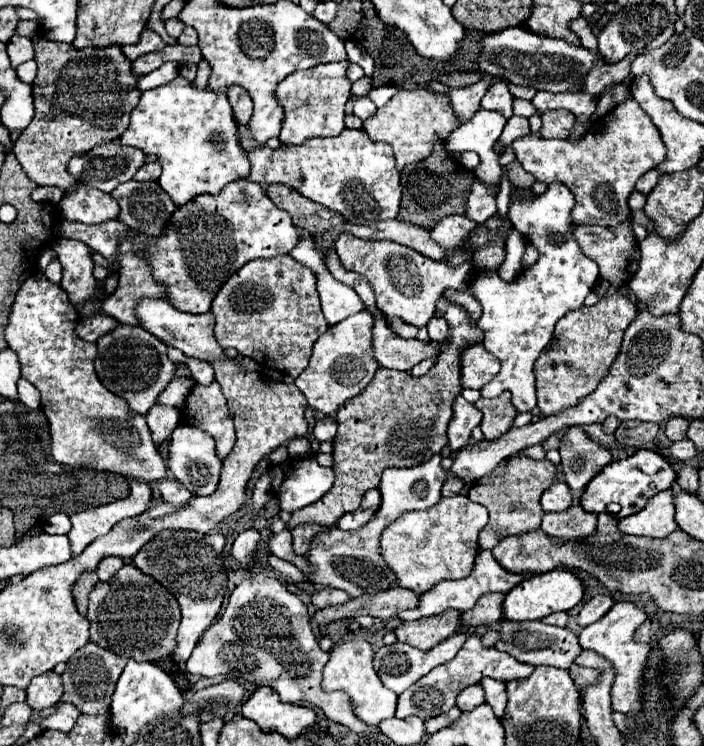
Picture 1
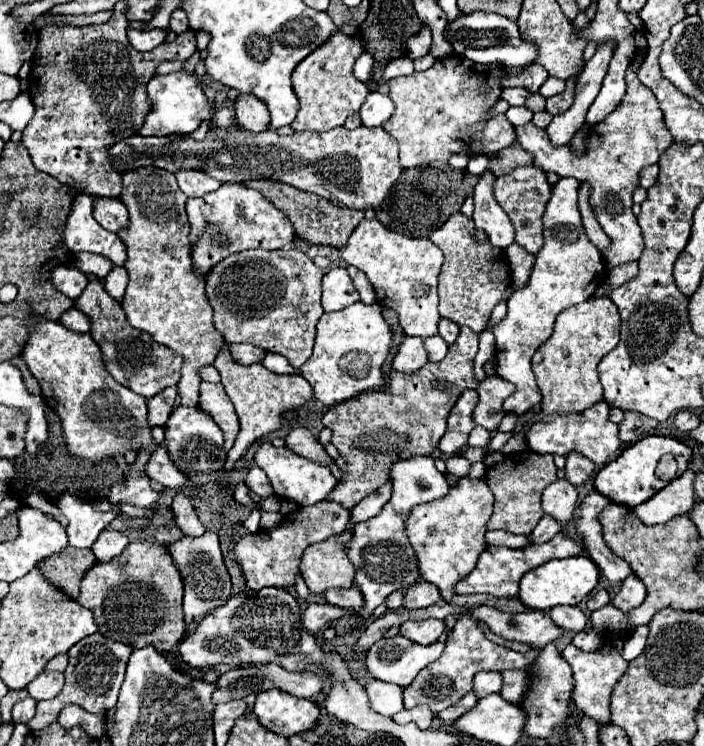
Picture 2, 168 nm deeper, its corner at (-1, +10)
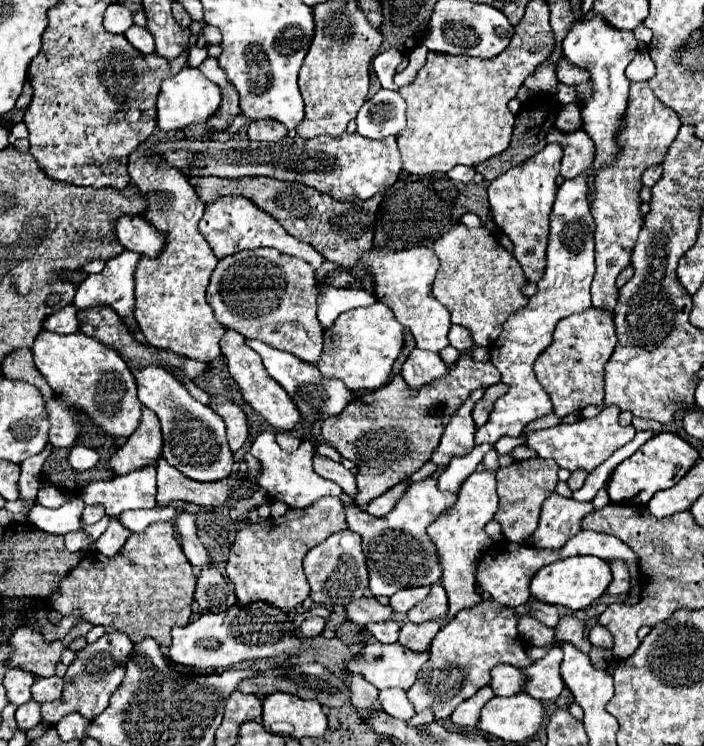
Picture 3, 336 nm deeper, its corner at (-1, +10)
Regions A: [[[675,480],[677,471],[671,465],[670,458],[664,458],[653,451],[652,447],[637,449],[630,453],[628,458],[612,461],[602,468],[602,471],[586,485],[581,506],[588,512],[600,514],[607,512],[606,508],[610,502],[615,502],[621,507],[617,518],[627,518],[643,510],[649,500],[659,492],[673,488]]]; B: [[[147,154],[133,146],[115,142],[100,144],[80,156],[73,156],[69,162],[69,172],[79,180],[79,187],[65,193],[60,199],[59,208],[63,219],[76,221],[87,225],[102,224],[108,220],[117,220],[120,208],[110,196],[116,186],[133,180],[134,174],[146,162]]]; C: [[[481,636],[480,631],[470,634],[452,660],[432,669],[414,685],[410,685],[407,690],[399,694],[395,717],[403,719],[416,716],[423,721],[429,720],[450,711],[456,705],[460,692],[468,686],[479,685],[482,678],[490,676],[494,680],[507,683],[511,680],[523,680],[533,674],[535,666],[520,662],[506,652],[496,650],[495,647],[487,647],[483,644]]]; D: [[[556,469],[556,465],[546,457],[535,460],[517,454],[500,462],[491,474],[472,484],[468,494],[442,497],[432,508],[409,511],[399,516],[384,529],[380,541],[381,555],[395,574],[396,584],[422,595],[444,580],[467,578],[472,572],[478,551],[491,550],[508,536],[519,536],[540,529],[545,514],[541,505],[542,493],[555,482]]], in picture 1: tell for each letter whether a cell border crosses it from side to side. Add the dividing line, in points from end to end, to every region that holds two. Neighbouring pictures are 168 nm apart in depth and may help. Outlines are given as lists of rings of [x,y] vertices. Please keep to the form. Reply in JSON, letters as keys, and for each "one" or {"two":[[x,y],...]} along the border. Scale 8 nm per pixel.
{"A":"one","B":{"two":[[80,184],[86,183],[89,186],[109,193]]},"C":"one","D":{"two":[[467,494],[488,512],[487,522],[477,538],[481,548]]}}

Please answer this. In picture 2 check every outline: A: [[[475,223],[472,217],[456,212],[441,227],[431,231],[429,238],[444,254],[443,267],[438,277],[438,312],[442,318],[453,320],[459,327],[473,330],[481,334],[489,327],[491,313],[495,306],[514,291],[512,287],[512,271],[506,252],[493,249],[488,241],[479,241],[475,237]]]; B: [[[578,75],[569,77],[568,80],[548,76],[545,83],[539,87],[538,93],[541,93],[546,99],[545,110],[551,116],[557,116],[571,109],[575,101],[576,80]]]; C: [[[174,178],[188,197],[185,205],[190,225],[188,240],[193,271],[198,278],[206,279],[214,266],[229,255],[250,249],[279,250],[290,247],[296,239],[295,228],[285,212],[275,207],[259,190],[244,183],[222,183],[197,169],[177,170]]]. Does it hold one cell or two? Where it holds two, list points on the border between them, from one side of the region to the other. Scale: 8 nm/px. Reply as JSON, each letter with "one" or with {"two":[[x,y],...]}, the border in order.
{"A":"one","B":{"two":[[566,81],[562,91],[550,95],[546,99]]},"C":{"two":[[221,182],[218,188],[213,191],[188,198]]}}

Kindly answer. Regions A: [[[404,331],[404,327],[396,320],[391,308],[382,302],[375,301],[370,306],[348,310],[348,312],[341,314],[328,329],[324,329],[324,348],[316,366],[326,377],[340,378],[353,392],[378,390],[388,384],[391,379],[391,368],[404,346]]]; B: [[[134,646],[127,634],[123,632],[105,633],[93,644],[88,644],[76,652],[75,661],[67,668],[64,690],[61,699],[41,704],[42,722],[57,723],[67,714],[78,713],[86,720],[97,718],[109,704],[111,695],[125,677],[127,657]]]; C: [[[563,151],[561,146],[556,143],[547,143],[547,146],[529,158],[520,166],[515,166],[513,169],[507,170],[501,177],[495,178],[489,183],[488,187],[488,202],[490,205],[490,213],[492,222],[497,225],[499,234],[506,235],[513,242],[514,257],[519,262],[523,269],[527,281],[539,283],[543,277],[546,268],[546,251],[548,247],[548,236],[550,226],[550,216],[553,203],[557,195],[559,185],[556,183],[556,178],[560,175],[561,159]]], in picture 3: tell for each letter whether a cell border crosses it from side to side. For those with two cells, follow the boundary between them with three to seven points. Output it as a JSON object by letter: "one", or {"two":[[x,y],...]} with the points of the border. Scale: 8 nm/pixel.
{"A":"one","B":"one","C":"one"}

